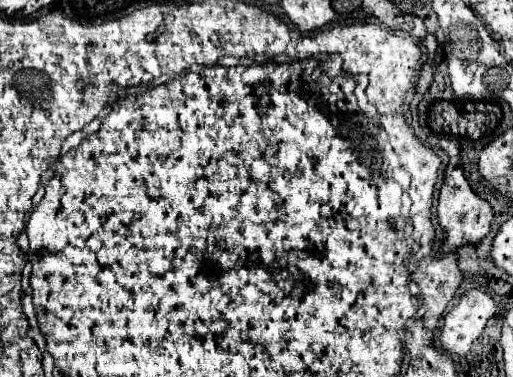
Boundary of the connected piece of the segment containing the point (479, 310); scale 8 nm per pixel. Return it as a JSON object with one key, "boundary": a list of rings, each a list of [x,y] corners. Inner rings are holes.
{"boundary":[[[468,290],[460,296],[458,304],[444,316],[440,328],[440,350],[458,358],[472,352],[474,342],[482,334],[490,316],[496,314],[494,300],[482,290]]]}

